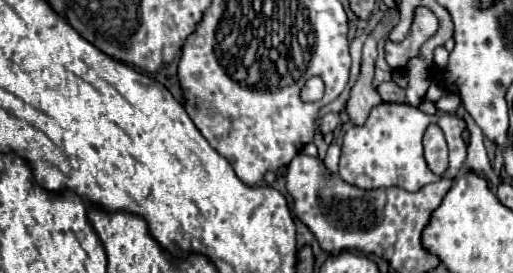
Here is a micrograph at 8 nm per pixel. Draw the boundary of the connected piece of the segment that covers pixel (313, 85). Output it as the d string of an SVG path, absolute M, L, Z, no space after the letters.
M311 77L305 83L305 87L301 89L301 99L303 101L319 101L323 97L323 89L325 89L323 81L319 77Z

